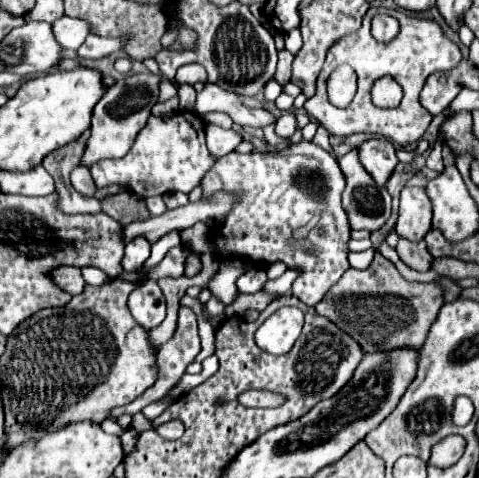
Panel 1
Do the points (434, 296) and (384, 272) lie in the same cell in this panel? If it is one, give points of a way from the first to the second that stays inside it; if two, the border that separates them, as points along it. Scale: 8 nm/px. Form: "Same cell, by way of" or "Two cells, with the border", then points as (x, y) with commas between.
Same cell, by way of (415, 289)

